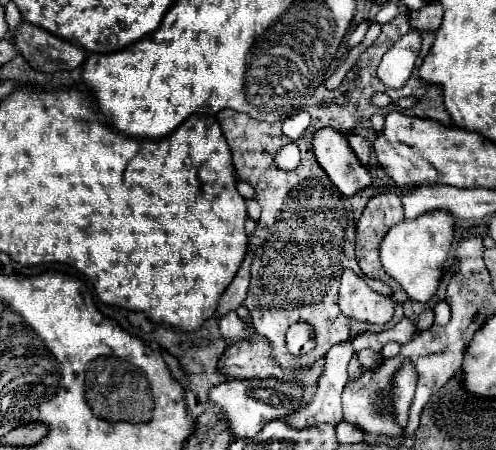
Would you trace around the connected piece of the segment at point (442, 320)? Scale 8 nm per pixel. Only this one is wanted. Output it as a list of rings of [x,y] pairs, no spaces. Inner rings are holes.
[[[442,300],[442,302],[436,302],[432,310],[434,310],[434,314],[436,314],[436,320],[434,320],[434,322],[436,322],[438,326],[444,326],[444,324],[450,322],[450,306],[448,306],[448,302],[444,302],[444,300]]]

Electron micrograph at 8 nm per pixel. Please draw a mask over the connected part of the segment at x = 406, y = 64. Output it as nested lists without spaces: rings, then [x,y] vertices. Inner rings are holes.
[[[408,32],[402,36],[382,58],[378,66],[378,78],[386,88],[402,88],[414,68],[420,50],[420,36],[418,32]]]

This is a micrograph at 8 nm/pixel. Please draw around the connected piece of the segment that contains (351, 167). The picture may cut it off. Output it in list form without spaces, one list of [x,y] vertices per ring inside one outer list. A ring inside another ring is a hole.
[[[320,128],[314,134],[314,154],[318,164],[344,196],[352,196],[372,182],[370,170],[356,160],[346,136],[336,128]]]

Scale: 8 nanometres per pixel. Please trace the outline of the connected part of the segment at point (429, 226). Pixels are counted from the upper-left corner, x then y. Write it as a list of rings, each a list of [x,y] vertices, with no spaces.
[[[434,210],[414,220],[404,220],[392,226],[380,240],[378,252],[386,274],[392,276],[412,300],[428,302],[434,296],[452,244],[452,232],[454,232],[452,216],[448,212]]]

